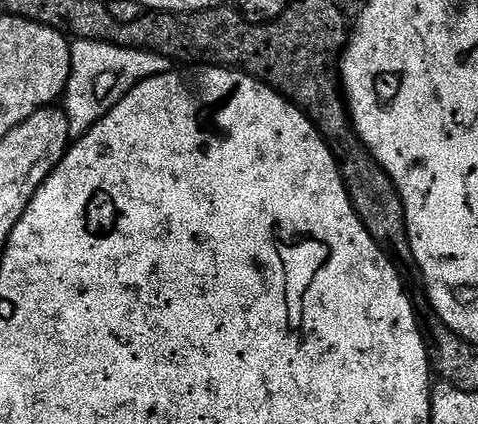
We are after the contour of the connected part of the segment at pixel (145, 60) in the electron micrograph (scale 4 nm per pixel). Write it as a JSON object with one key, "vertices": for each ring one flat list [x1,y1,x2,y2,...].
{"vertices":[[87,39,77,40,70,48,70,81,64,92,64,110,70,118,70,130,81,137,109,113,109,111,125,97,135,85,143,83,153,75,162,75,171,70,171,60,161,55,152,55,148,51,135,51,133,47,113,47,110,43,97,43]]}

